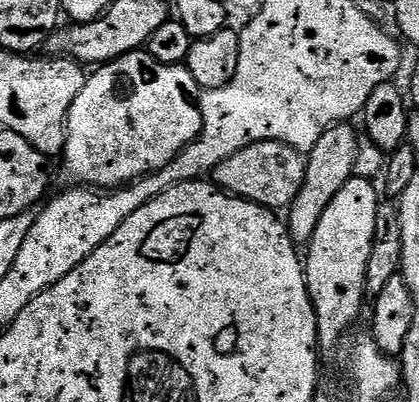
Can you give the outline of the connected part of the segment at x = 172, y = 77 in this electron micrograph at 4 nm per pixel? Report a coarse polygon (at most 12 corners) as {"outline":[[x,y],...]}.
{"outline":[[126,53],[66,120],[71,182],[120,189],[202,136],[185,64]]}

